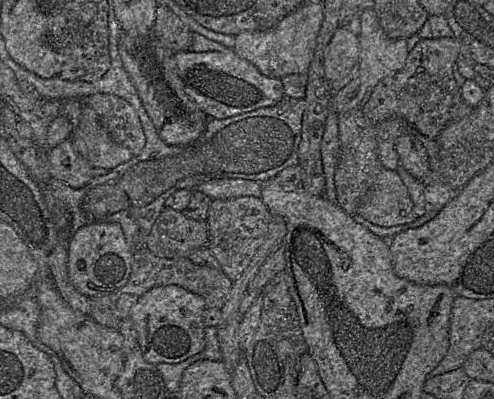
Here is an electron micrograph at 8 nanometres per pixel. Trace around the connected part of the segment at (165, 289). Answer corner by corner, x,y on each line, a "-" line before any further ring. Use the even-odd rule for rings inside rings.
178,285
156,286
139,296
129,311
137,331
143,359
153,365
175,364
199,353
204,347
202,313
204,299

